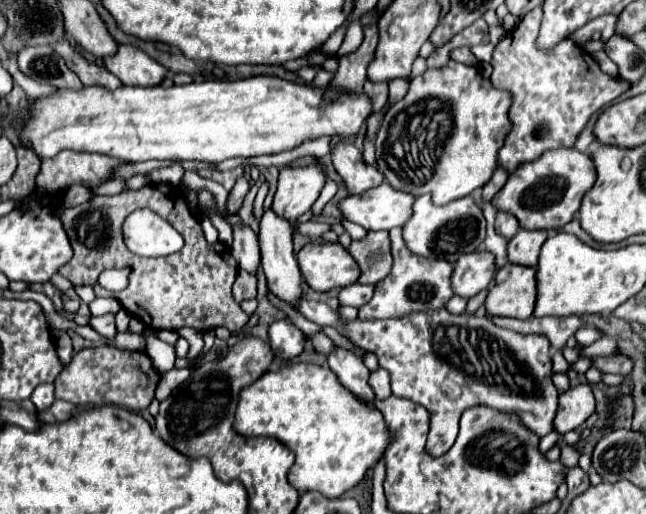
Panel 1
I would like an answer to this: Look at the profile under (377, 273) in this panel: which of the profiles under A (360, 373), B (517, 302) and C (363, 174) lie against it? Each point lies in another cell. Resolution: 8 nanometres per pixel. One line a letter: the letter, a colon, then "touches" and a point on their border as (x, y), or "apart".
A: apart
B: apart
C: apart

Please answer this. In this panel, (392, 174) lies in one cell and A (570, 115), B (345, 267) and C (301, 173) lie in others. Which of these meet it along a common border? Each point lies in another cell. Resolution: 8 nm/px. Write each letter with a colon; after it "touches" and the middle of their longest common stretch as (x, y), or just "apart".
A: touches (507, 115)
B: apart
C: apart

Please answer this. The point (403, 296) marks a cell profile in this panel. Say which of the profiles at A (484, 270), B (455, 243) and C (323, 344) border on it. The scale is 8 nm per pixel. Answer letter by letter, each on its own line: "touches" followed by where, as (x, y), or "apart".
A: touches (450, 281)
B: touches (420, 255)
C: apart

